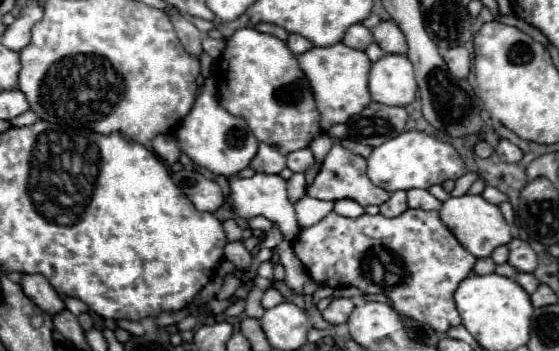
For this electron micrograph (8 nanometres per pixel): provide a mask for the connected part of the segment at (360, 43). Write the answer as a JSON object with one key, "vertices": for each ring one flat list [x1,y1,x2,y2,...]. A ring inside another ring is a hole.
{"vertices":[[354,24,354,26,350,26,350,28,346,30,342,42,344,42,346,46,350,46,350,48,366,50,366,46,374,42,374,38,372,38,372,32,370,32,364,24]]}

